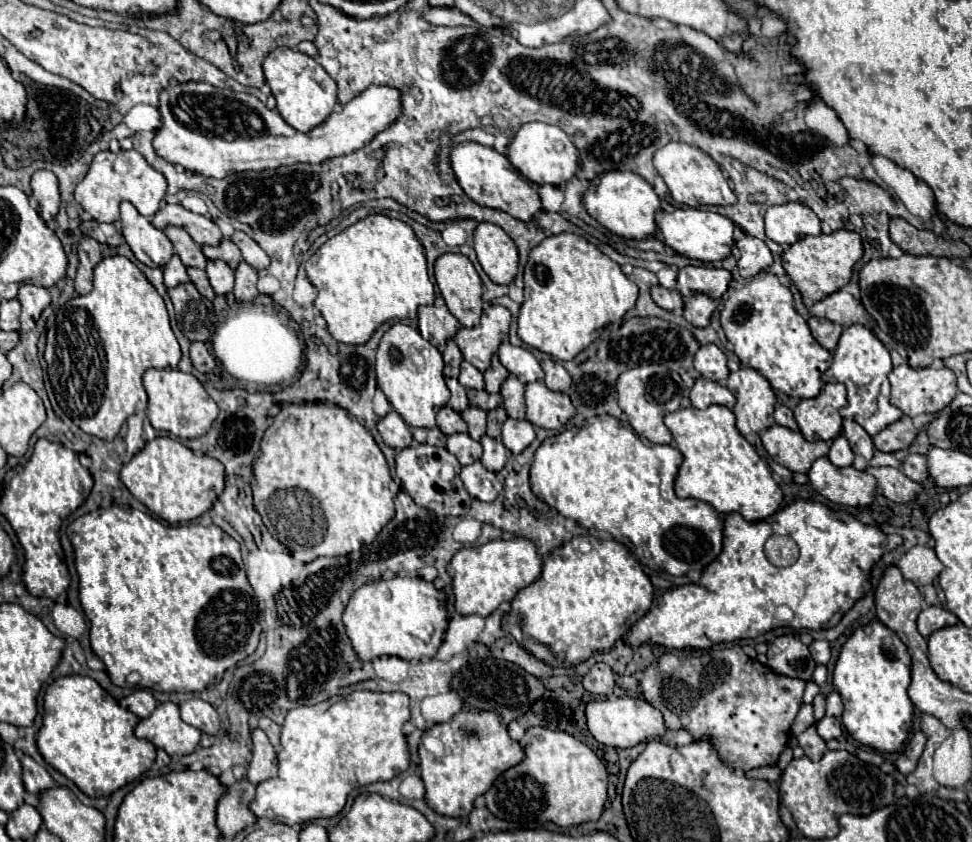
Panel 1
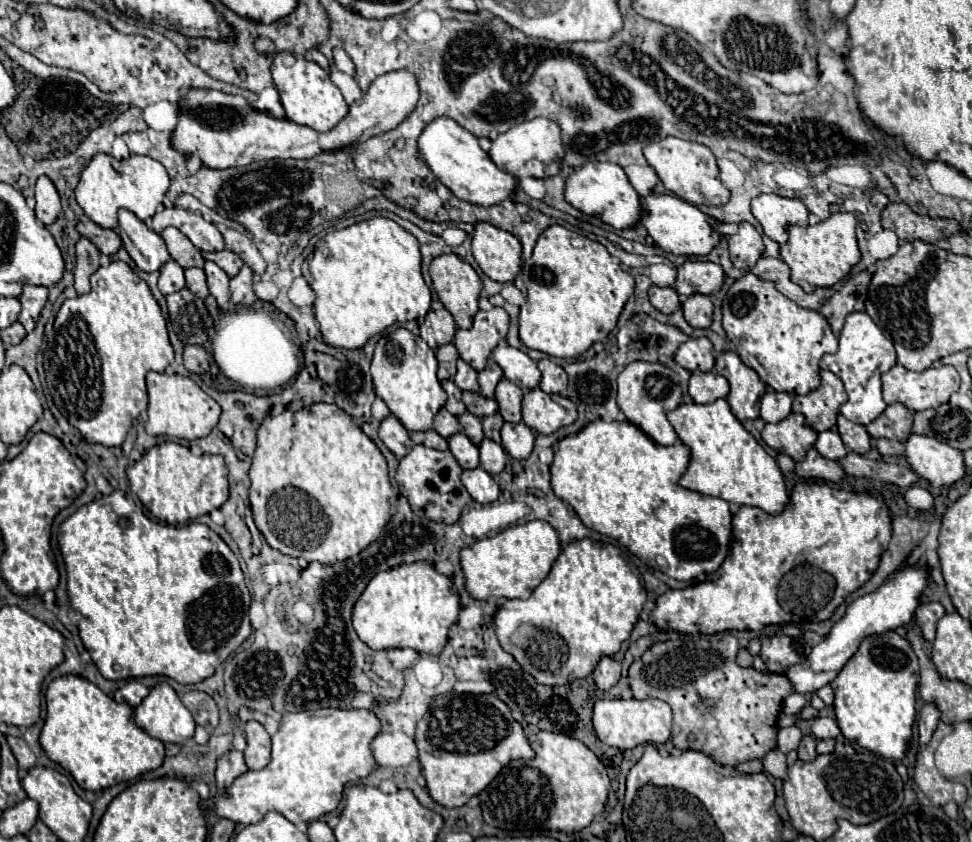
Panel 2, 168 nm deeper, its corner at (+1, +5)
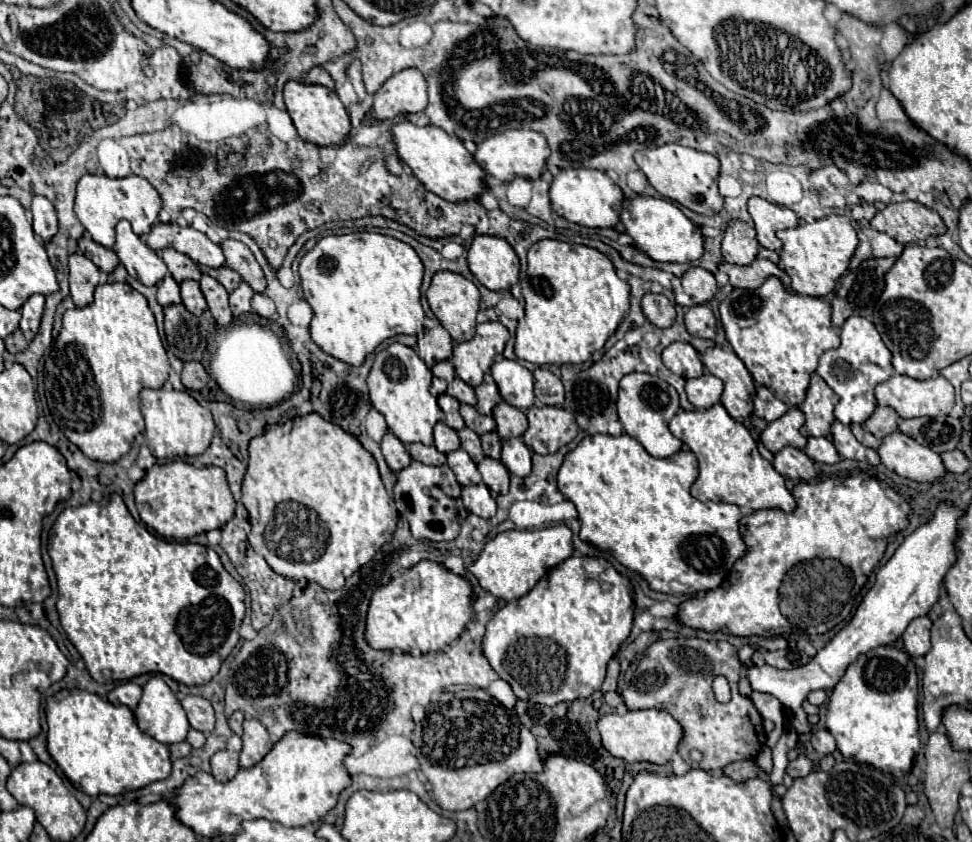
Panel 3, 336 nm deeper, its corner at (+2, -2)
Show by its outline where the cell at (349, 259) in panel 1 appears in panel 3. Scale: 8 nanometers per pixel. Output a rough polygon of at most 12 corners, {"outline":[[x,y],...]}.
{"outline":[[329,235],[299,263],[311,339],[359,367],[417,335],[423,267],[403,241]]}

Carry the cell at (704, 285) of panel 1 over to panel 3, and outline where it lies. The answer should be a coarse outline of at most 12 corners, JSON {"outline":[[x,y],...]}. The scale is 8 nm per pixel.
{"outline":[[691,267],[673,289],[677,305],[701,305],[719,291],[713,273]]}

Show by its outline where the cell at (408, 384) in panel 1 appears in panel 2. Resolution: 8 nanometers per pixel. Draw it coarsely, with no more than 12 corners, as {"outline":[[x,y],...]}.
{"outline":[[398,328],[372,358],[376,396],[430,430],[446,392],[434,350]]}

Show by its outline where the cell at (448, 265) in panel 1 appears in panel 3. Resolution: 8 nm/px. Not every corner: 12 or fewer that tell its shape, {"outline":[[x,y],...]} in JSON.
{"outline":[[463,275],[433,277],[427,303],[457,343],[475,335],[479,289]]}

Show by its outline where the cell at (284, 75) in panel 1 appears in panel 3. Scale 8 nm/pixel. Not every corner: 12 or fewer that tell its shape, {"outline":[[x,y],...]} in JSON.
{"outline":[[289,81],[287,113],[317,147],[351,133],[347,107],[327,87]]}

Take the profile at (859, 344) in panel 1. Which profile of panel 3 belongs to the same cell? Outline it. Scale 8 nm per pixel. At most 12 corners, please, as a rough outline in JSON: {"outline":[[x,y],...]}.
{"outline":[[853,315],[817,373],[839,395],[837,421],[865,423],[891,351]]}

